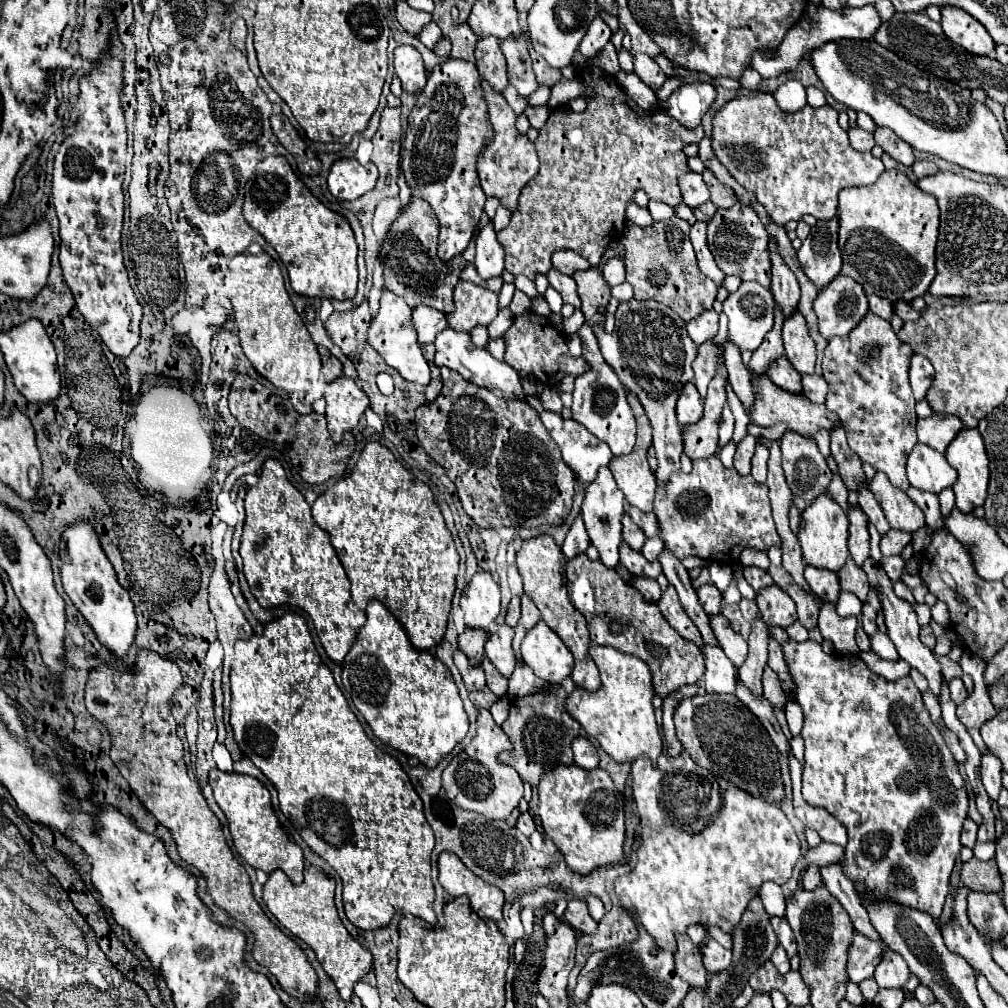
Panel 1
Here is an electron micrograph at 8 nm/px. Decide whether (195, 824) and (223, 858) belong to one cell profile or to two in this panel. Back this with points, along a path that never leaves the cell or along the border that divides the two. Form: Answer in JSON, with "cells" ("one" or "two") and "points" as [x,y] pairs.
{"cells":"one","points":[[195,841]]}

